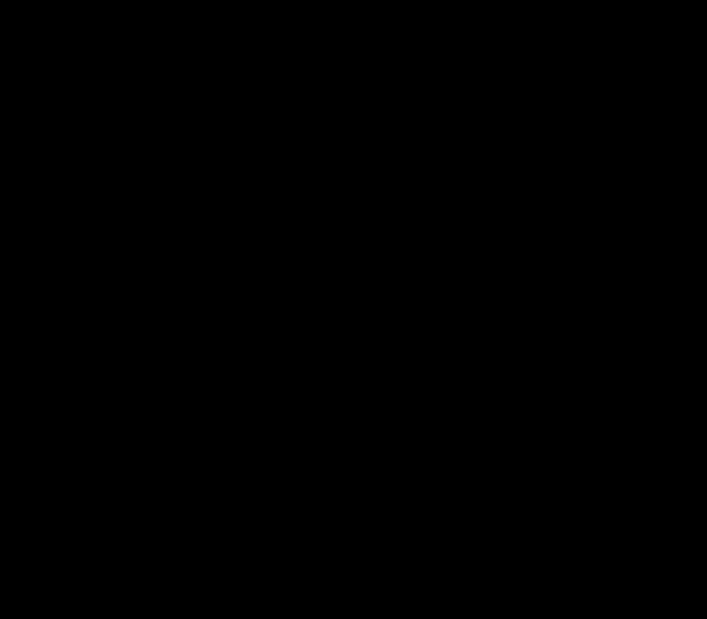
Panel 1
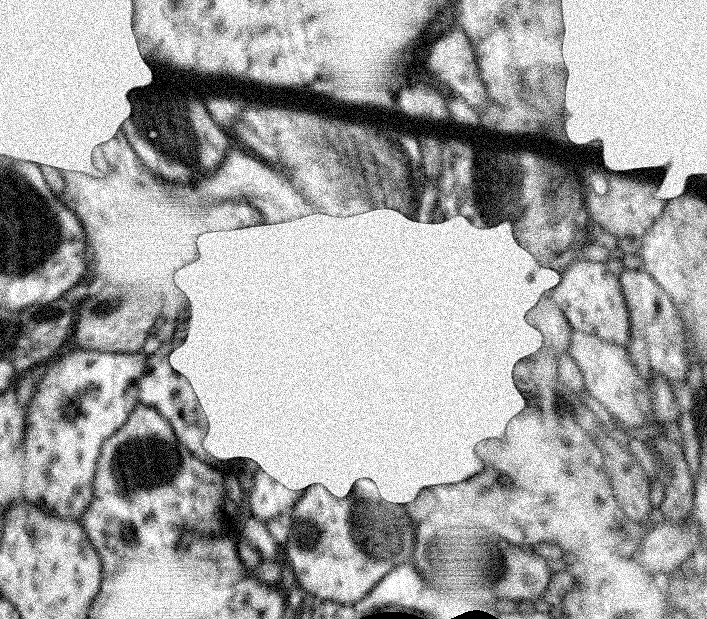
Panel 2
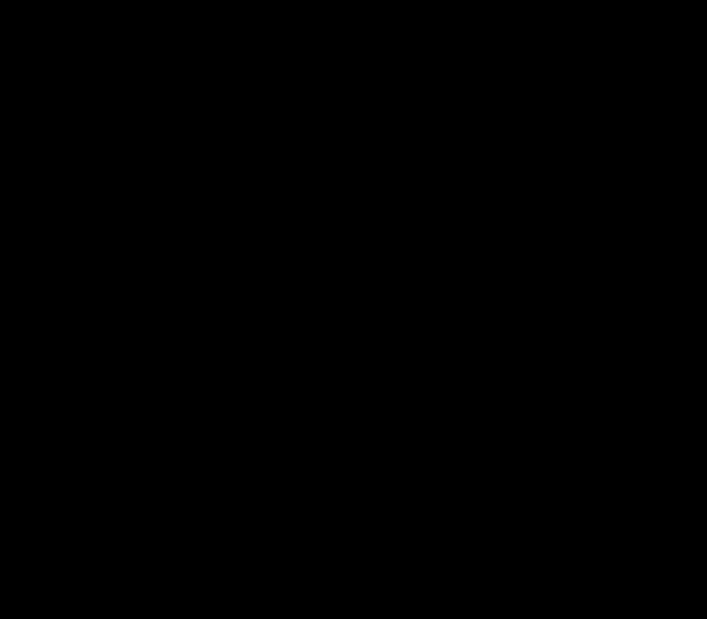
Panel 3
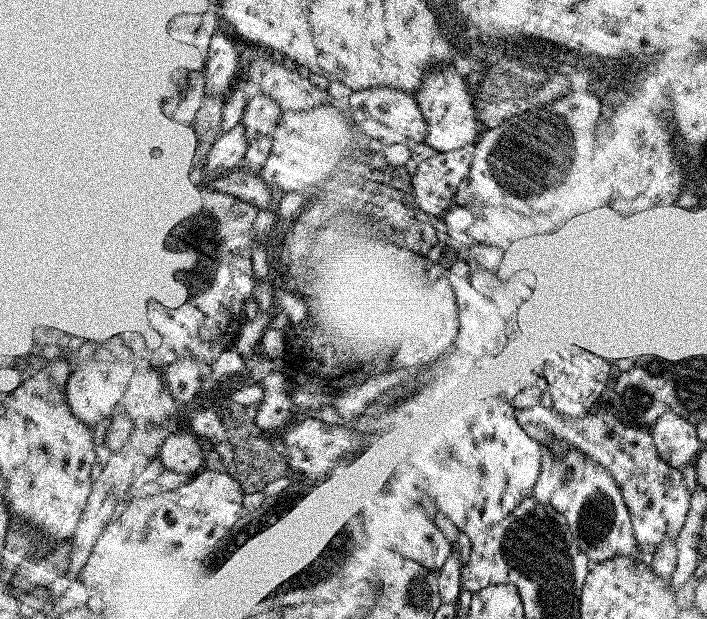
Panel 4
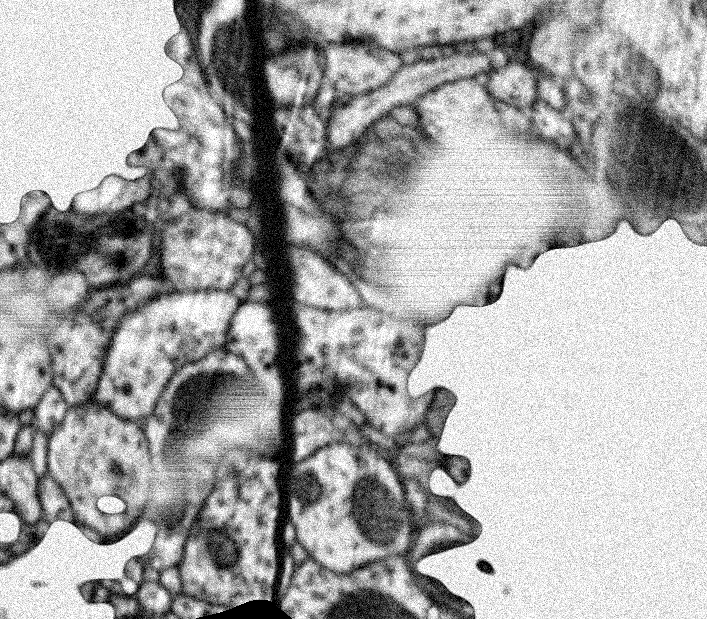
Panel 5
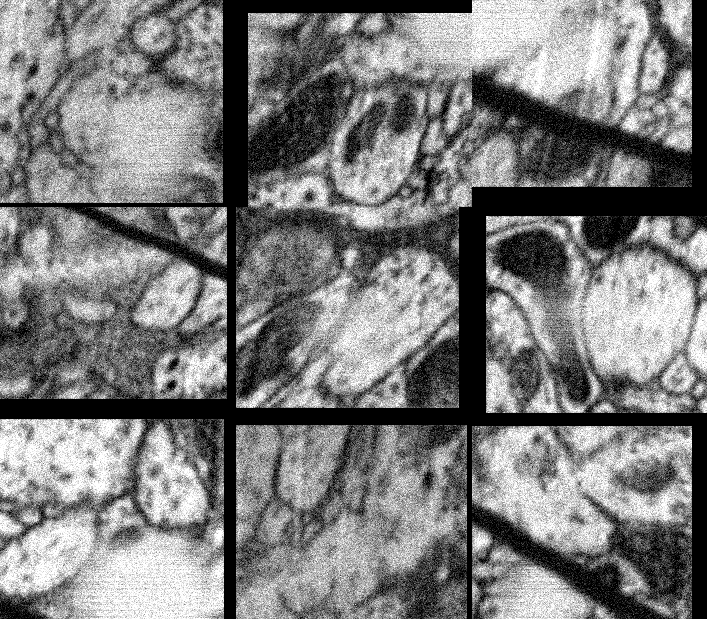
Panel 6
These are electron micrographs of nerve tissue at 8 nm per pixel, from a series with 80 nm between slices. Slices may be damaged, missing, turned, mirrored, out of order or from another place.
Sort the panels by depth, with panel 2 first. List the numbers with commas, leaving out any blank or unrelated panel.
2, 5, 4, 6

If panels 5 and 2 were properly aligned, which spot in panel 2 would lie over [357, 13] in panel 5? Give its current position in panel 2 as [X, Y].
[237, 59]

